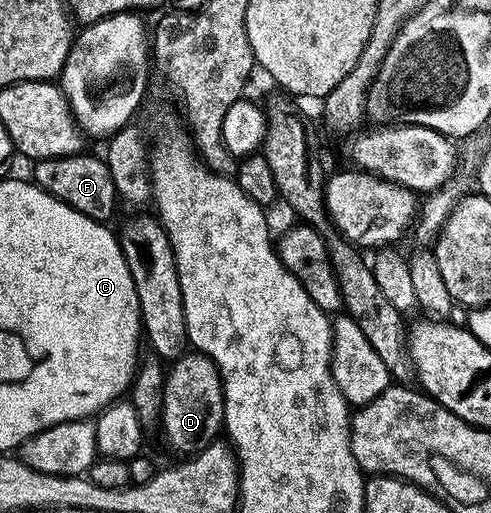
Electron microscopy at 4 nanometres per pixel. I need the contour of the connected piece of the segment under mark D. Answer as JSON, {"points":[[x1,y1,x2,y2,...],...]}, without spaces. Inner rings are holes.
{"points":[[187,351,182,357,175,359,171,366,165,375,160,428,163,428,174,449,182,451,182,454,193,454,204,450,223,431,224,386,217,366,205,354]]}

